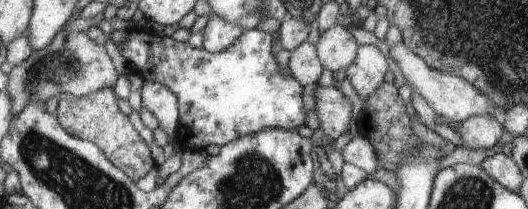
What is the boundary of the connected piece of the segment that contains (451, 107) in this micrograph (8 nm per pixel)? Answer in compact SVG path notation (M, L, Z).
M398 41L393 47L389 46L389 55L404 75L407 85L414 88L436 114L446 117L448 122L460 123L474 115L490 115L498 118L502 123L506 121L507 111L492 105L482 91L478 91L474 85L462 77L431 69L404 41Z

